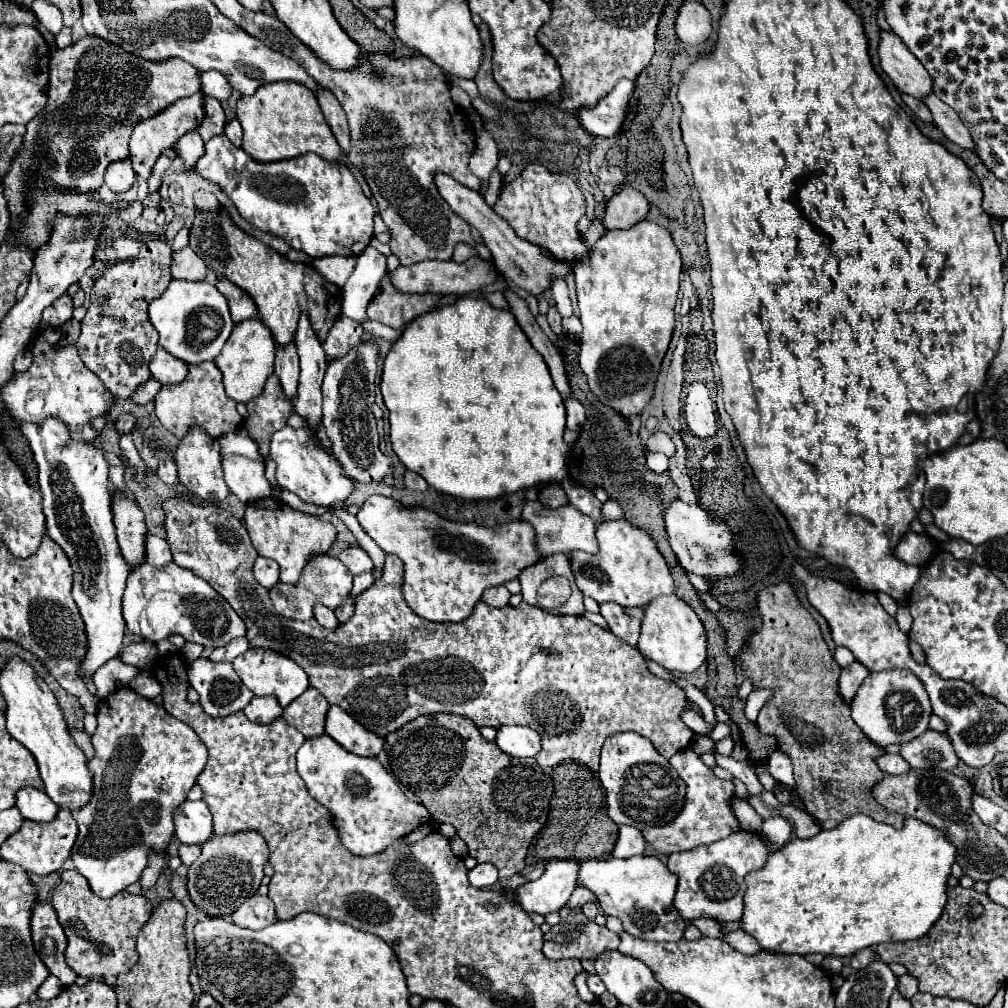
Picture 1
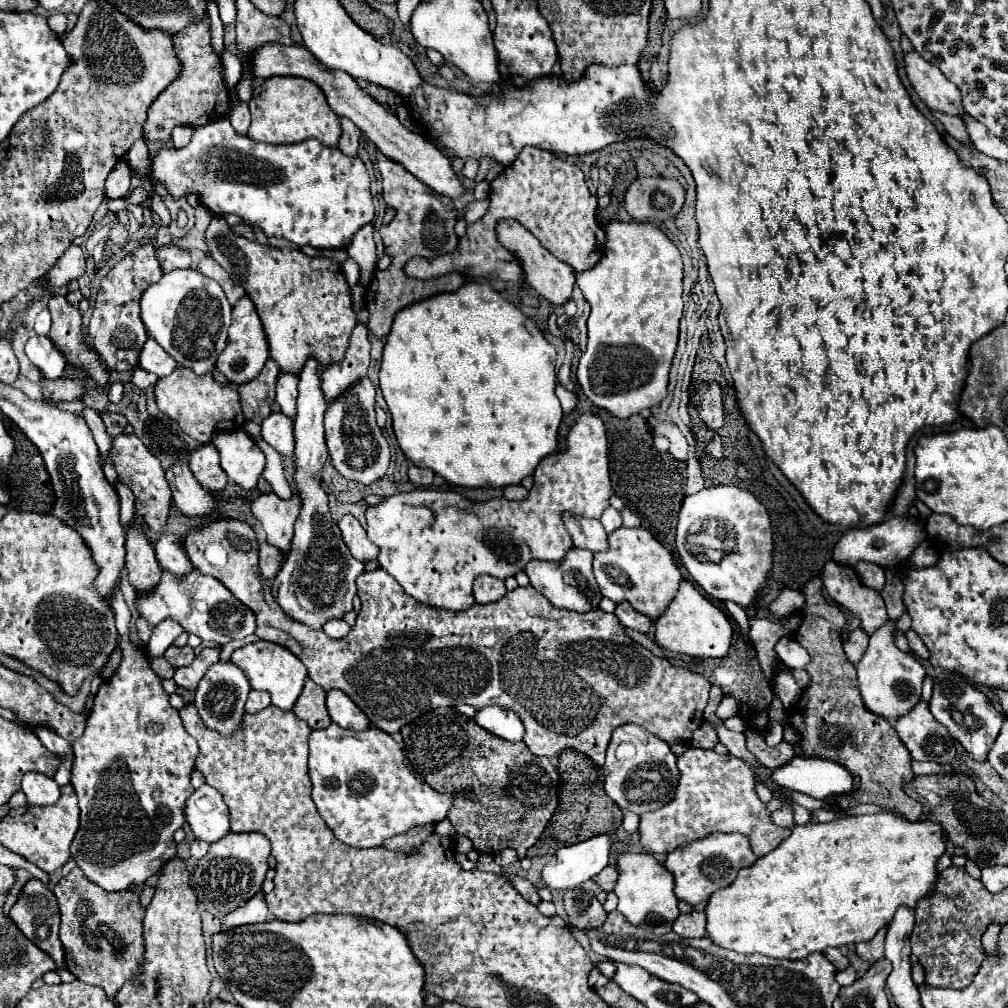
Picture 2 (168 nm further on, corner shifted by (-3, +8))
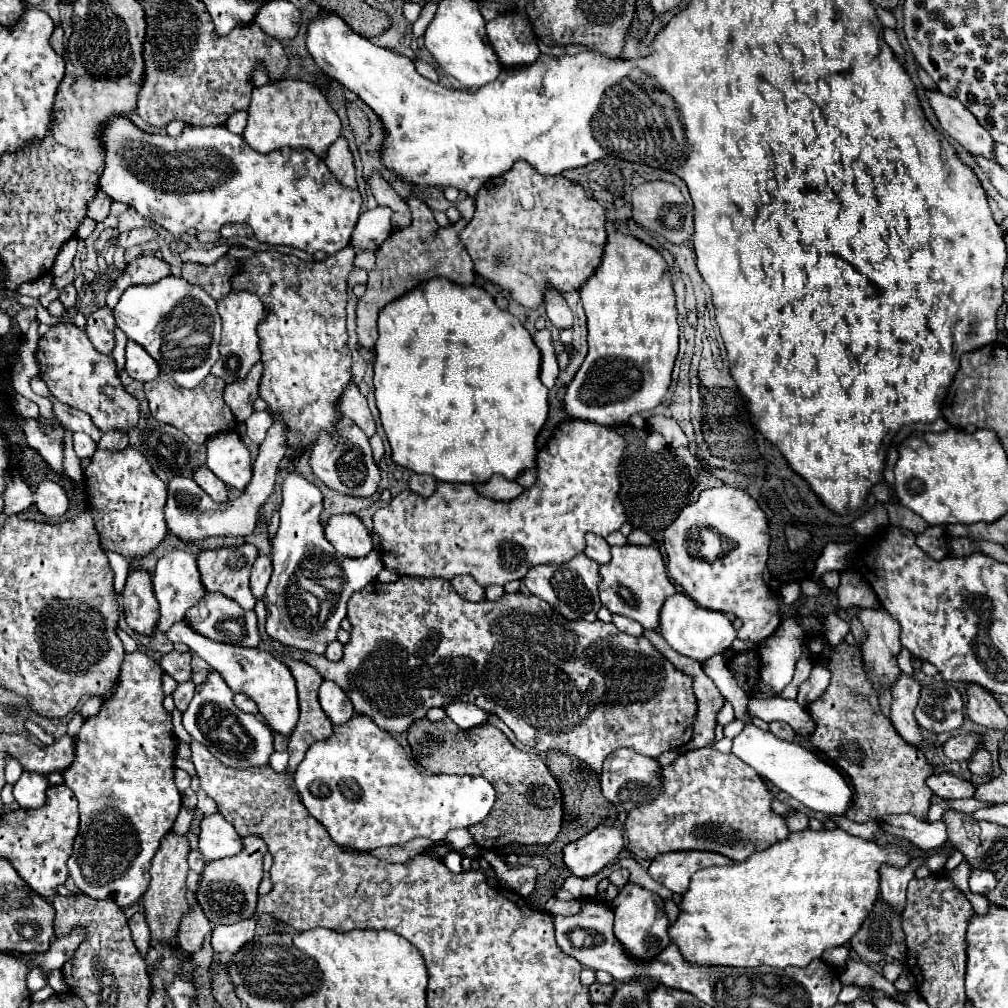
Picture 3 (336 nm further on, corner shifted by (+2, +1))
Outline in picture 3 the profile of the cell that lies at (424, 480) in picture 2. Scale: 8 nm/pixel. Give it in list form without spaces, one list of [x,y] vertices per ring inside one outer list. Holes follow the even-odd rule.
[[[411,474],[411,478],[409,478],[409,490],[419,496],[425,496],[425,498],[435,492],[435,484],[437,484],[437,480],[427,474]]]

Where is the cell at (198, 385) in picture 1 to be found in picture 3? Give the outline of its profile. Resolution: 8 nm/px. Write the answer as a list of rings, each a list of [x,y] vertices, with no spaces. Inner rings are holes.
[[[161,374],[157,380],[145,384],[145,396],[149,400],[153,418],[179,428],[197,444],[205,444],[211,436],[219,434],[219,432],[235,430],[235,426],[237,426],[231,410],[223,402],[223,390],[225,390],[225,382],[213,374],[209,374],[193,390],[181,388],[171,376],[165,376],[165,374]]]

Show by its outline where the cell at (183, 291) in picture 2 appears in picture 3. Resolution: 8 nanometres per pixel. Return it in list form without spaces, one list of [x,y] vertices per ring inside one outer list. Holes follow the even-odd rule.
[[[165,276],[151,286],[133,286],[123,292],[117,306],[113,308],[117,326],[127,334],[129,340],[141,344],[159,364],[163,374],[169,374],[183,388],[197,388],[209,374],[211,366],[219,360],[219,338],[221,338],[221,316],[217,302],[201,288],[193,286],[183,278]]]

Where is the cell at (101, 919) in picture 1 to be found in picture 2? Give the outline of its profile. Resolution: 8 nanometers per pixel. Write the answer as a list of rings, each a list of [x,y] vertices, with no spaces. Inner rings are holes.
[[[72,869],[56,883],[54,895],[60,903],[62,915],[60,941],[66,953],[66,969],[76,979],[102,987],[114,1001],[118,989],[140,975],[140,963],[144,959],[142,919],[146,909],[130,889],[116,893],[104,891],[90,883],[78,869]]]

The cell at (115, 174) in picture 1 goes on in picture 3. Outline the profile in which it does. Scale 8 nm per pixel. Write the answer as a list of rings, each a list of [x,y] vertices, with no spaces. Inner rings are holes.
[[[97,192],[97,196],[89,202],[89,212],[87,216],[97,220],[97,222],[103,222],[105,216],[109,214],[109,208],[111,208],[113,200],[109,200],[109,196],[105,196],[105,192]]]

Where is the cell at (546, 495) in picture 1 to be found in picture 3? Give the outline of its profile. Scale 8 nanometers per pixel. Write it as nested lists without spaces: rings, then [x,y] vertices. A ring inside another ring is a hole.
[[[569,420],[569,422],[563,422],[557,430],[555,430],[555,436],[549,440],[549,444],[537,454],[537,482],[533,484],[531,490],[525,490],[521,496],[517,496],[515,500],[509,500],[509,502],[495,502],[495,500],[489,500],[485,496],[479,496],[475,492],[475,488],[471,484],[443,484],[439,482],[437,484],[437,490],[433,492],[433,496],[429,498],[421,498],[417,494],[413,494],[411,490],[405,490],[401,492],[399,496],[395,496],[387,506],[379,508],[375,514],[373,514],[373,534],[379,536],[379,548],[381,548],[381,560],[383,560],[383,566],[387,570],[393,570],[393,572],[399,572],[399,576],[411,576],[411,578],[443,578],[443,580],[453,580],[455,574],[461,576],[461,574],[469,574],[473,576],[481,586],[491,586],[491,584],[499,584],[499,586],[505,586],[507,582],[513,582],[513,580],[523,580],[525,574],[529,572],[529,568],[537,566],[537,564],[565,564],[569,562],[573,556],[577,556],[579,552],[583,552],[585,548],[585,534],[587,532],[593,532],[593,534],[599,534],[599,536],[607,536],[615,530],[621,528],[621,524],[627,520],[625,516],[625,510],[619,502],[619,476],[617,476],[617,468],[619,468],[619,462],[621,462],[621,456],[623,456],[623,450],[625,450],[625,440],[611,428],[607,426],[601,426],[601,424],[595,424],[595,422],[589,422],[589,420]]]

